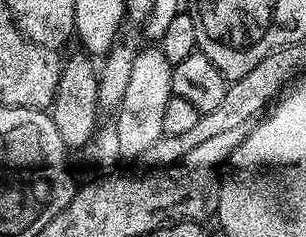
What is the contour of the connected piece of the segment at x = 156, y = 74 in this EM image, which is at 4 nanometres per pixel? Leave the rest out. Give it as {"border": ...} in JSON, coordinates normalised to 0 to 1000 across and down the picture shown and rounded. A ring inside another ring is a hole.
{"border":[[[497,186],[441,232],[415,342],[405,418],[392,426],[379,468],[373,527],[386,565],[386,641],[392,667],[454,671],[484,637],[490,608],[536,578],[529,540],[529,473],[542,473],[542,439],[569,409],[562,388],[565,266],[529,236],[520,190]]]}

